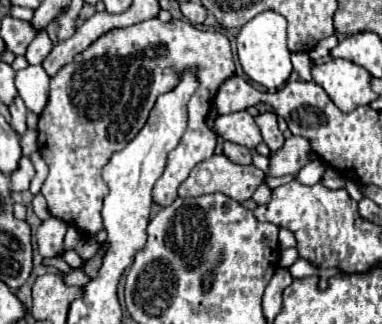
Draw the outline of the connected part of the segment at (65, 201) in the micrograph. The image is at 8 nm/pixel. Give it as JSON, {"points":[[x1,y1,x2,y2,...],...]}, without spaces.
{"points":[[149,19,127,29,113,29,111,33,99,37,93,45,89,45,83,53,79,53,73,63,65,65,55,77,51,77,49,103,39,115,39,153,49,165,49,175,41,187,41,193,47,199,49,213,53,217,69,225,75,225,83,237,91,237,103,231,101,201,109,193,109,187,101,177,103,167,109,163,113,153,121,151,129,141,133,141,133,137,147,123,147,117,157,97,161,93,173,91,183,71,187,69,191,69,195,79,199,81,197,91,191,95,187,103,187,113,189,113,187,131,179,141,179,145,169,153,165,171,153,187,153,203,167,207,177,199,177,189,189,177,191,169,197,163,209,159,215,151,215,133,209,131,205,121,211,111,217,89,225,79,235,75,235,63,233,63,229,39,219,31,201,31,193,27,189,21,171,19,169,23,163,23,159,19]]}

